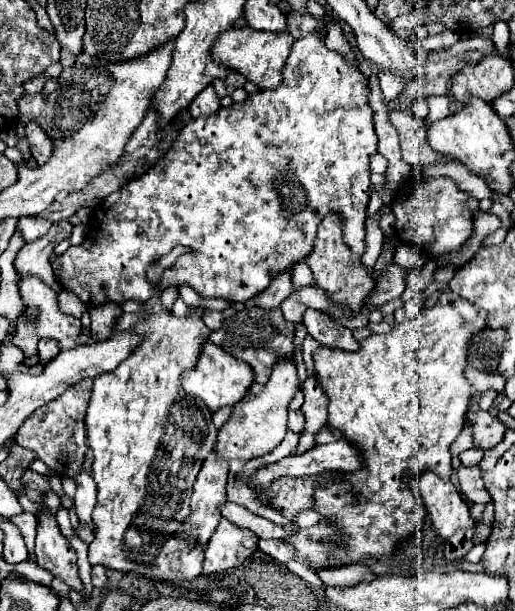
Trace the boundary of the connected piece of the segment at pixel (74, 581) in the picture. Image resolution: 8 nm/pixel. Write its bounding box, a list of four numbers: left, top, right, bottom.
[36,502,82,592]

